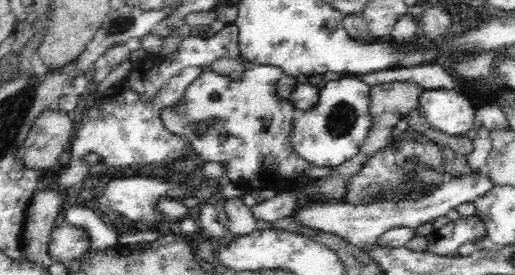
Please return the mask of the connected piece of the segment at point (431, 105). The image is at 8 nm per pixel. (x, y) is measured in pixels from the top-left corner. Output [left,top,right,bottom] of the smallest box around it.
[420,90,475,134]

